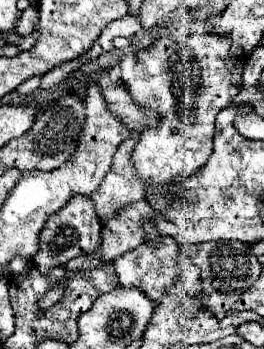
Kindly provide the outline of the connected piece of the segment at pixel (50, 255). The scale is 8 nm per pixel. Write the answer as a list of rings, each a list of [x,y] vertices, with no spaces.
[[[76,196],[68,202],[68,206],[64,206],[46,220],[44,228],[40,230],[40,252],[34,256],[32,262],[42,274],[46,274],[52,266],[64,266],[68,260],[80,254],[88,254],[98,246],[100,246],[100,218],[96,216],[96,210],[88,196]]]

